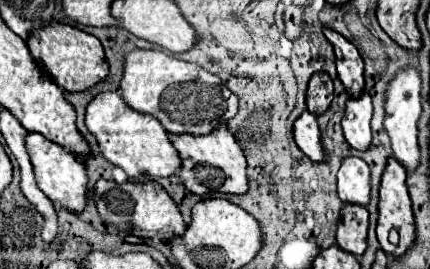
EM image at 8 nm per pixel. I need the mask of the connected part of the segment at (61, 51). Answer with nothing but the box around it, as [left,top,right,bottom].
[27,20,107,92]

